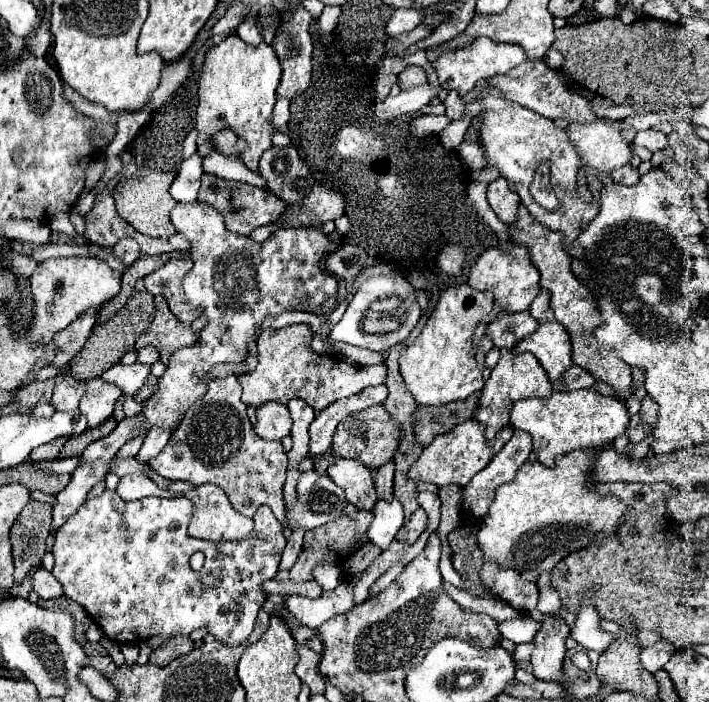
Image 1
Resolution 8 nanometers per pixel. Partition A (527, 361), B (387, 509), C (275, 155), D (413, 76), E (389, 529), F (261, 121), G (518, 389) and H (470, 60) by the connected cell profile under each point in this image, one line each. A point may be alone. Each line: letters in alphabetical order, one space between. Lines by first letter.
A G
B E
C
D
F
H

